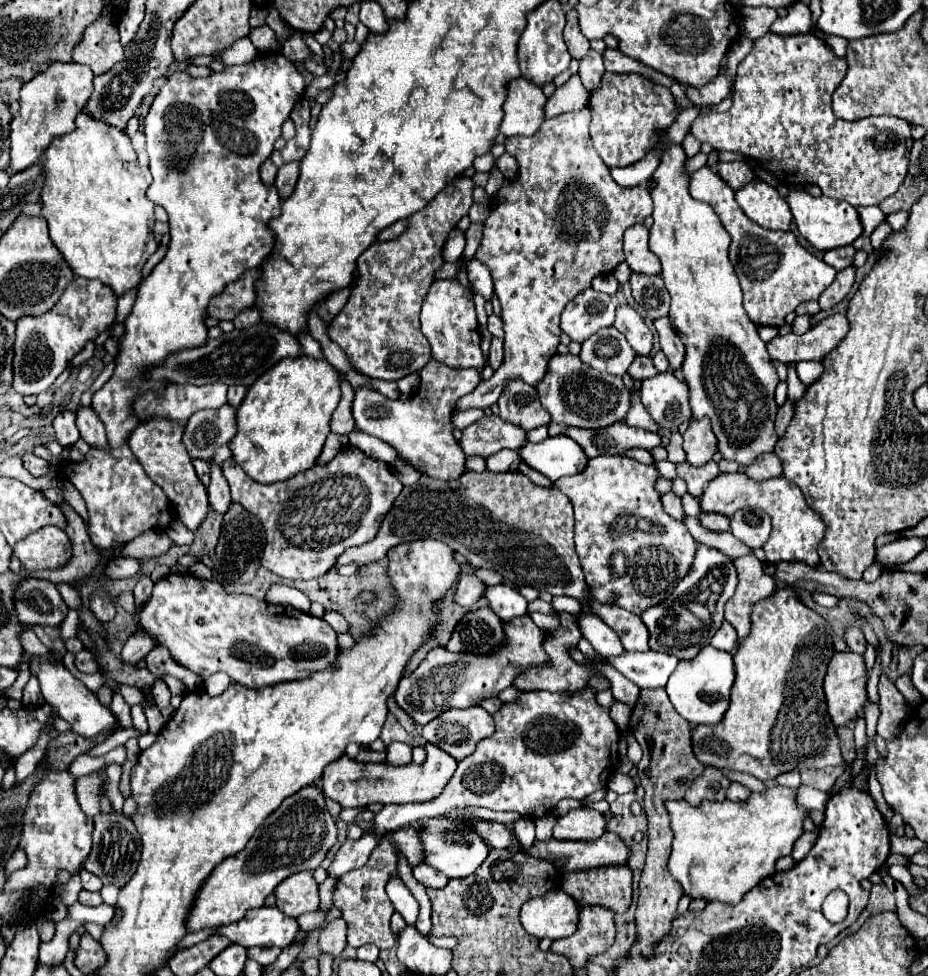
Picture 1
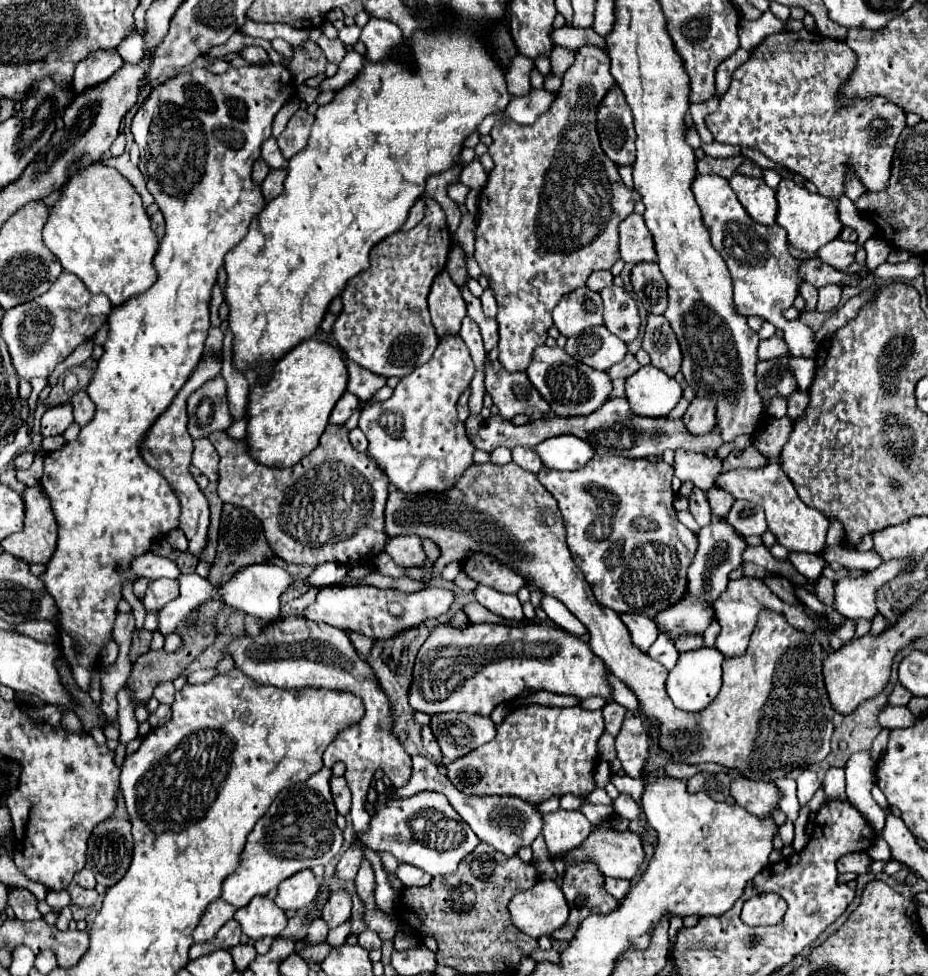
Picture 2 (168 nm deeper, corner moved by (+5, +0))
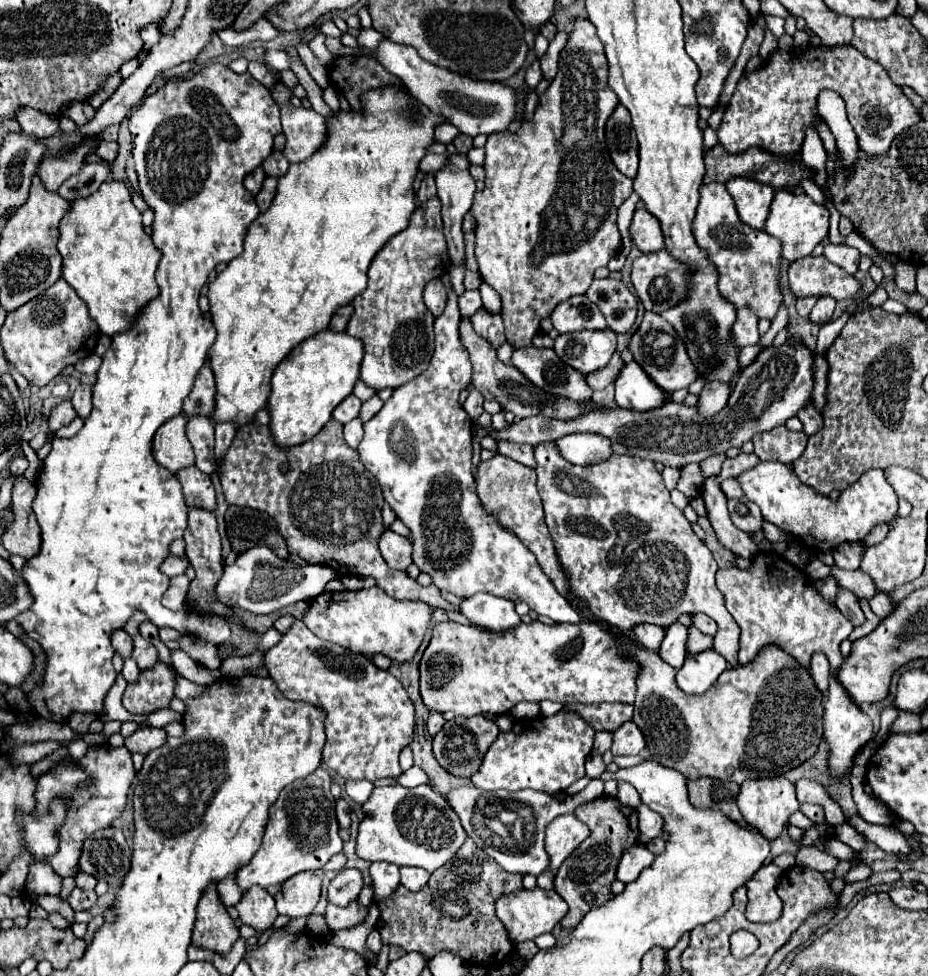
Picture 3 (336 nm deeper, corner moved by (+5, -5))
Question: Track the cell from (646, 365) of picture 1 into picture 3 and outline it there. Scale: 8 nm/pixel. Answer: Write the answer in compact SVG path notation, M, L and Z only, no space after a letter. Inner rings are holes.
M616 351L606 367L602 367L602 369L592 371L590 375L586 375L588 387L594 389L594 391L596 391L596 389L606 389L606 385L614 383L614 379L618 377L618 371L622 369L622 365L624 365L624 361L620 359L620 353Z

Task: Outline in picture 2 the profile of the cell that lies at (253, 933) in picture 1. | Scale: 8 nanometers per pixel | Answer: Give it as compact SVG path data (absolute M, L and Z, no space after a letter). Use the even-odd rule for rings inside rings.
M266 896L252 898L248 906L242 910L236 910L234 920L240 924L242 934L246 934L250 940L260 938L276 938L286 928L286 914Z

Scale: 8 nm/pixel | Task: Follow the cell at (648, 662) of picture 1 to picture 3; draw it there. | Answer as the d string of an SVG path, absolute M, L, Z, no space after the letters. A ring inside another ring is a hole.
M674 623L666 629L666 637L660 647L660 657L670 663L674 669L680 669L686 659L686 639L688 639L688 627L682 623Z

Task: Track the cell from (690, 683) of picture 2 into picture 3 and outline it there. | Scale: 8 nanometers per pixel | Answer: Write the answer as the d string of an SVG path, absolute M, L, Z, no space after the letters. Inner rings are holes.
M706 649L702 653L690 655L684 661L682 669L676 673L676 683L678 687L682 687L682 691L700 695L716 683L716 679L726 671L726 667L728 663L720 653L716 653L714 649Z

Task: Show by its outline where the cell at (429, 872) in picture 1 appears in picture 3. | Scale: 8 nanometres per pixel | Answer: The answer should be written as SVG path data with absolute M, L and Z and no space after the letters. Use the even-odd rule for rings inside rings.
M402 867L400 869L400 883L410 891L420 891L426 885L428 877L430 873L422 871L420 867Z

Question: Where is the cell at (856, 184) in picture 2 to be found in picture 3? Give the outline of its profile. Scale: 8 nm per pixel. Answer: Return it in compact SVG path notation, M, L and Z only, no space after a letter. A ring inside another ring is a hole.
M822 89L818 95L818 113L828 123L830 131L834 133L836 147L842 153L844 165L850 165L852 159L856 159L858 143L856 143L856 133L846 117L844 99L832 89Z

